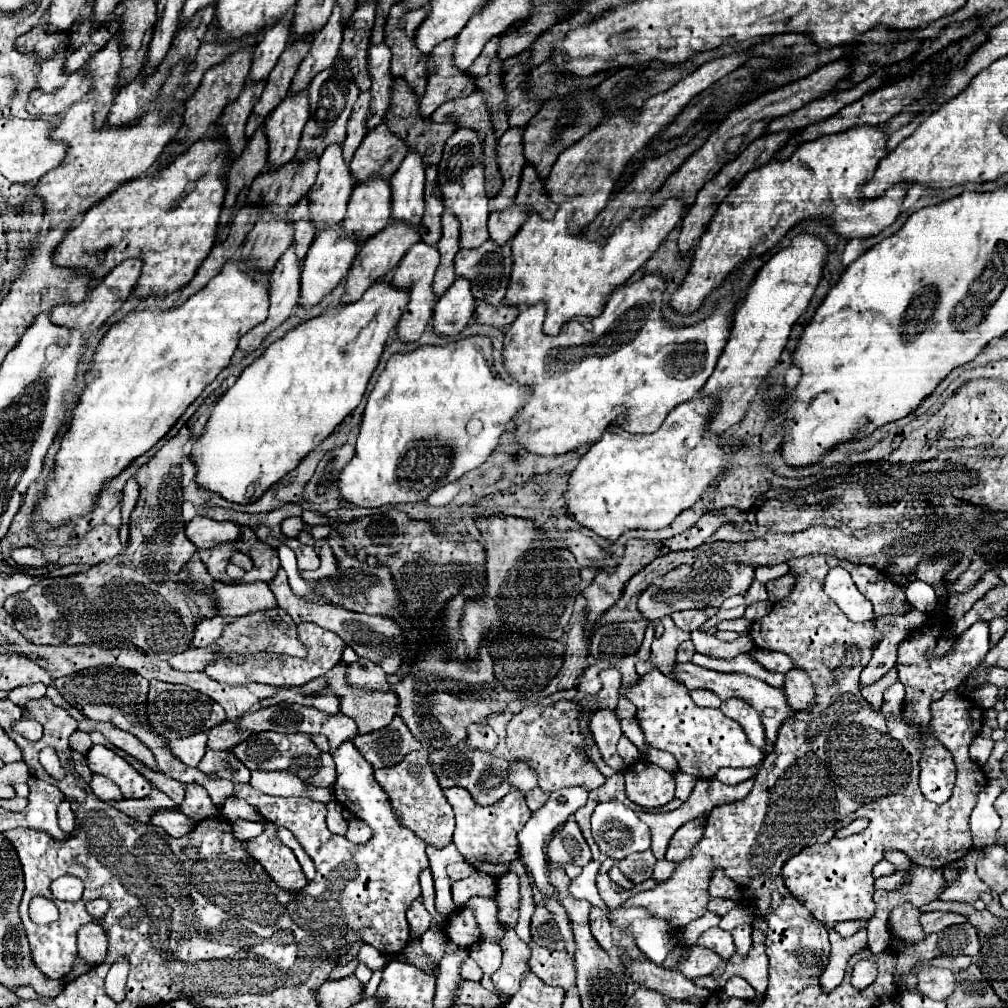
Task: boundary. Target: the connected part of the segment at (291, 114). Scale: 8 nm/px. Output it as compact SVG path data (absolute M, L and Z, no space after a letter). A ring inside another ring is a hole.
M301 92L289 94L265 120L263 132L269 144L267 168L279 168L279 164L287 164L287 160L295 158L307 116L309 100L307 92Z

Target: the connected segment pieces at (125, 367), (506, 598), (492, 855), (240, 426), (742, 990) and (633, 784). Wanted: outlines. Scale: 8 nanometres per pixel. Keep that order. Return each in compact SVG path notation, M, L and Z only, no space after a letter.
M229 260L221 274L193 294L183 306L175 310L131 312L111 326L93 354L91 368L85 372L85 388L79 396L79 404L73 408L69 428L55 456L53 472L47 476L43 496L37 502L35 524L45 522L51 528L59 528L75 516L93 512L105 484L119 476L135 458L149 452L175 426L217 374L229 366L239 338L267 318L267 288L267 274L251 270L241 260Z
M491 516L477 520L477 528L483 536L483 546L487 554L487 588L485 596L481 600L467 600L465 602L465 614L461 620L461 634L467 648L467 654L475 658L477 648L483 640L483 634L487 630L521 630L521 632L533 632L543 638L559 640L565 632L565 626L569 624L569 618L573 614L575 598L581 590L579 580L579 564L575 562L573 554L569 550L551 548L551 540L543 540L543 532L533 526L531 520L521 520L513 516Z
M459 786L445 790L447 802L455 810L455 832L453 842L457 844L463 858L483 874L489 874L491 878L501 878L509 872L509 864L519 858L519 840L517 834L523 830L523 824L531 818L531 810L525 804L525 796L521 790L511 790L505 798L501 798L495 808L493 806L481 806L477 804L471 794Z
M381 280L373 284L359 302L329 308L323 316L301 324L271 344L261 358L243 370L233 388L229 388L211 410L201 436L191 448L191 462L197 466L195 484L233 504L251 504L285 474L295 470L299 462L359 406L389 332L397 326L407 302L409 292Z
M739 976L731 978L725 984L723 992L727 992L727 996L737 996L737 998L745 998L745 1000L753 1000L755 998L755 990L743 978L739 978Z
M637 762L625 770L627 796L643 808L659 808L675 796L675 776L651 762Z

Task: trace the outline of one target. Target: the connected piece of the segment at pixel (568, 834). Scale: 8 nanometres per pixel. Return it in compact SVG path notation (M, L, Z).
M567 820L565 826L553 834L553 838L547 842L547 856L551 862L569 862L575 866L589 864L591 850L575 820Z

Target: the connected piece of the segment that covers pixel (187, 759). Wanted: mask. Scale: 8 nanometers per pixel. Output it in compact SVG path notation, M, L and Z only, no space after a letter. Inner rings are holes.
M199 732L195 736L187 736L181 740L173 740L169 742L169 748L175 756L179 756L179 760L187 766L197 766L201 762L201 758L207 752L207 734Z

